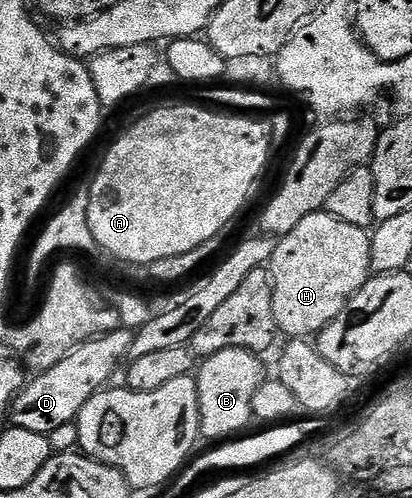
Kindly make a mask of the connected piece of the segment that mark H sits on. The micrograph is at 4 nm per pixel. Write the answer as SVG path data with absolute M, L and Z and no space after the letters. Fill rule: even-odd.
M329 212L304 216L304 220L300 220L300 224L292 228L292 232L277 239L268 269L274 281L272 308L279 331L283 335L290 334L286 336L294 340L309 339L321 334L328 323L336 320L336 316L340 316L350 297L371 277L370 234L352 224L344 224L344 220L334 218Z

